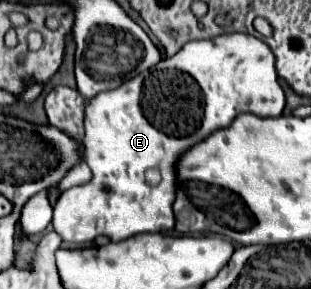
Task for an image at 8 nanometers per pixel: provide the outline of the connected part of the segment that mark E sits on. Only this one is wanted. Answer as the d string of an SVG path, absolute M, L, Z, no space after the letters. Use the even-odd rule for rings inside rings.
M228 33L228 35L220 35L220 37L214 37L214 39L208 39L208 41L190 41L186 43L174 57L168 57L168 59L162 59L158 65L154 65L152 69L144 71L142 75L136 75L134 79L126 81L122 87L116 87L112 91L104 91L100 95L94 95L92 99L88 99L88 105L86 105L86 135L84 135L84 147L86 147L86 163L88 167L92 169L92 181L86 183L86 185L80 185L80 187L72 187L70 191L64 191L60 195L60 199L56 201L54 205L54 219L52 219L52 227L54 231L62 237L64 243L90 243L94 241L98 235L106 235L110 237L112 241L120 241L120 239L128 239L132 235L138 235L138 233L166 233L166 231L172 231L174 229L174 213L172 213L172 203L174 203L174 183L176 183L176 161L178 157L190 149L192 145L196 145L198 141L202 141L204 137L208 137L210 133L222 129L222 127L228 127L234 117L238 113L254 113L258 117L278 117L282 115L282 109L284 109L284 91L278 83L278 75L276 75L276 69L274 69L274 55L270 51L270 47L252 37L252 35L246 35L246 33Z

